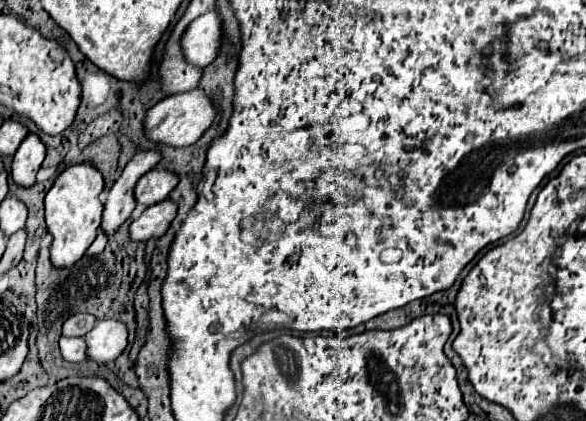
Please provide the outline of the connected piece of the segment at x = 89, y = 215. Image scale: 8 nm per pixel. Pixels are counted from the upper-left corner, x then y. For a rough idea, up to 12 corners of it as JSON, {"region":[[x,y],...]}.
{"region":[[64,168],[46,194],[54,266],[72,266],[102,222],[104,178]]}

